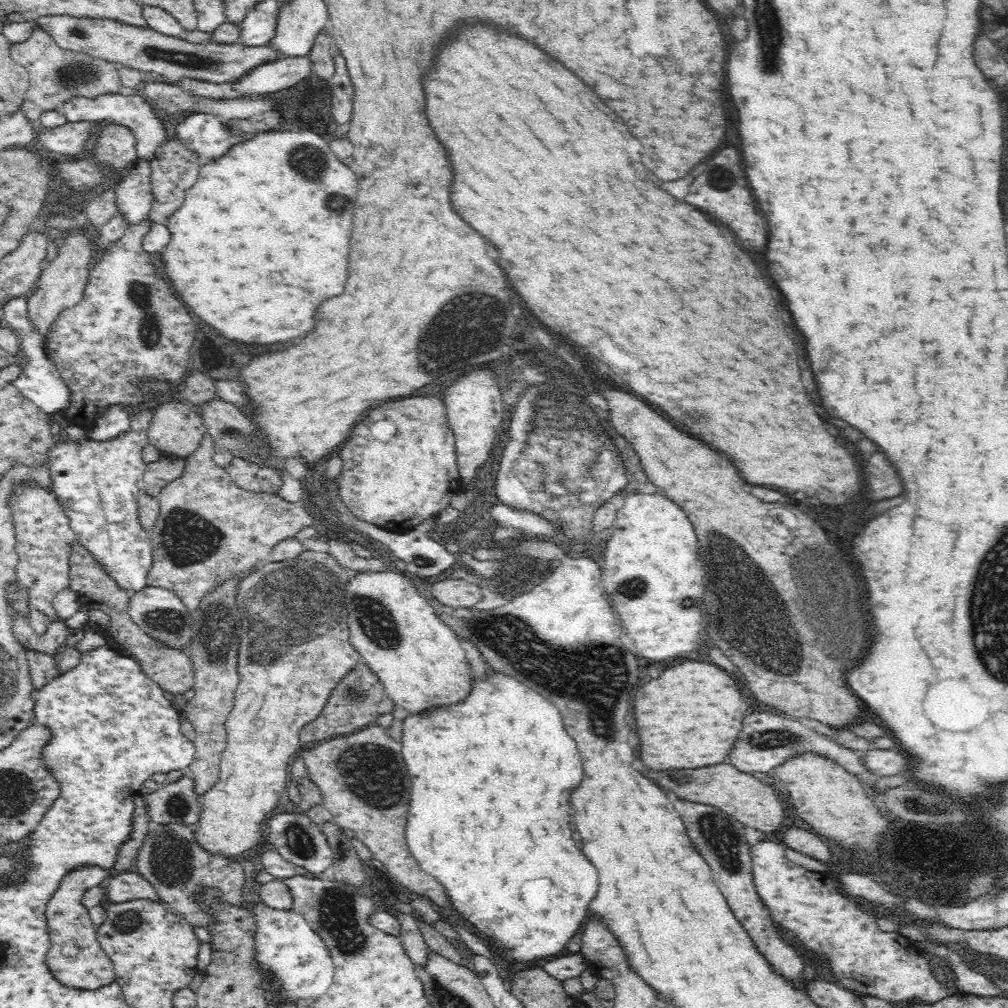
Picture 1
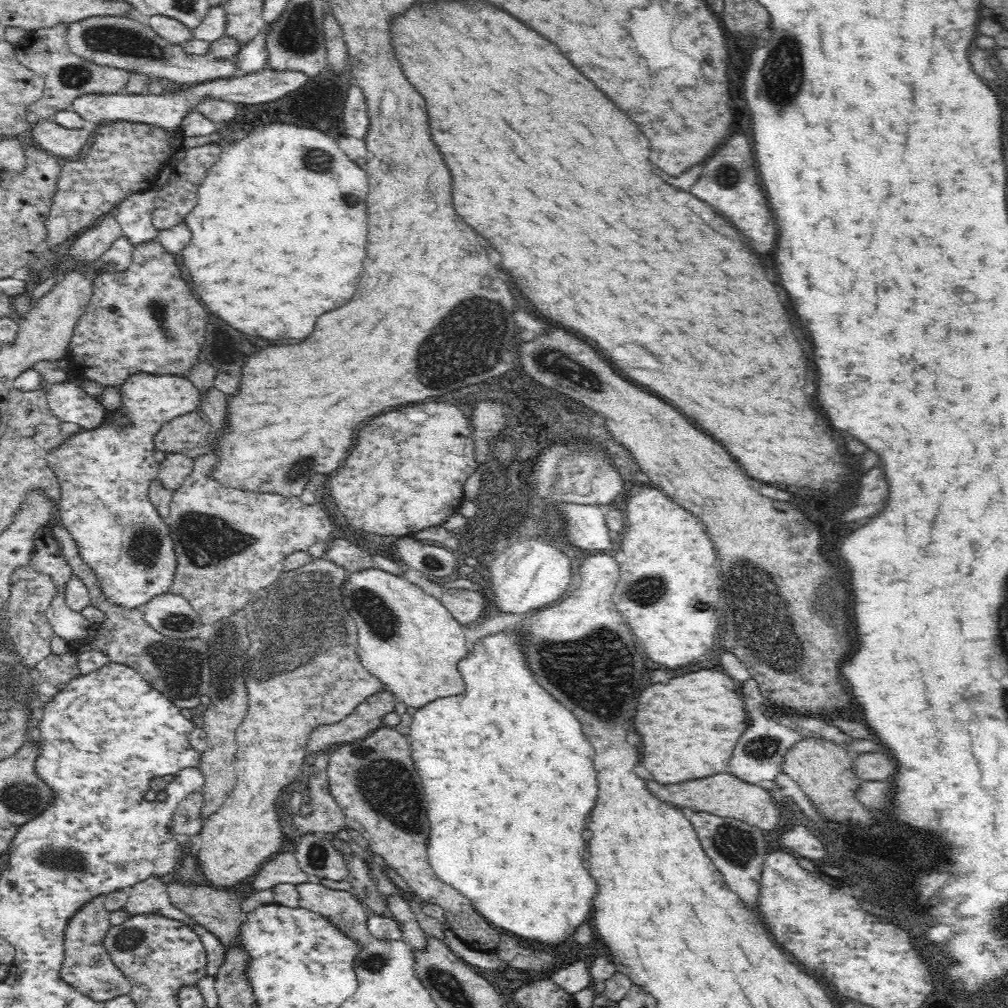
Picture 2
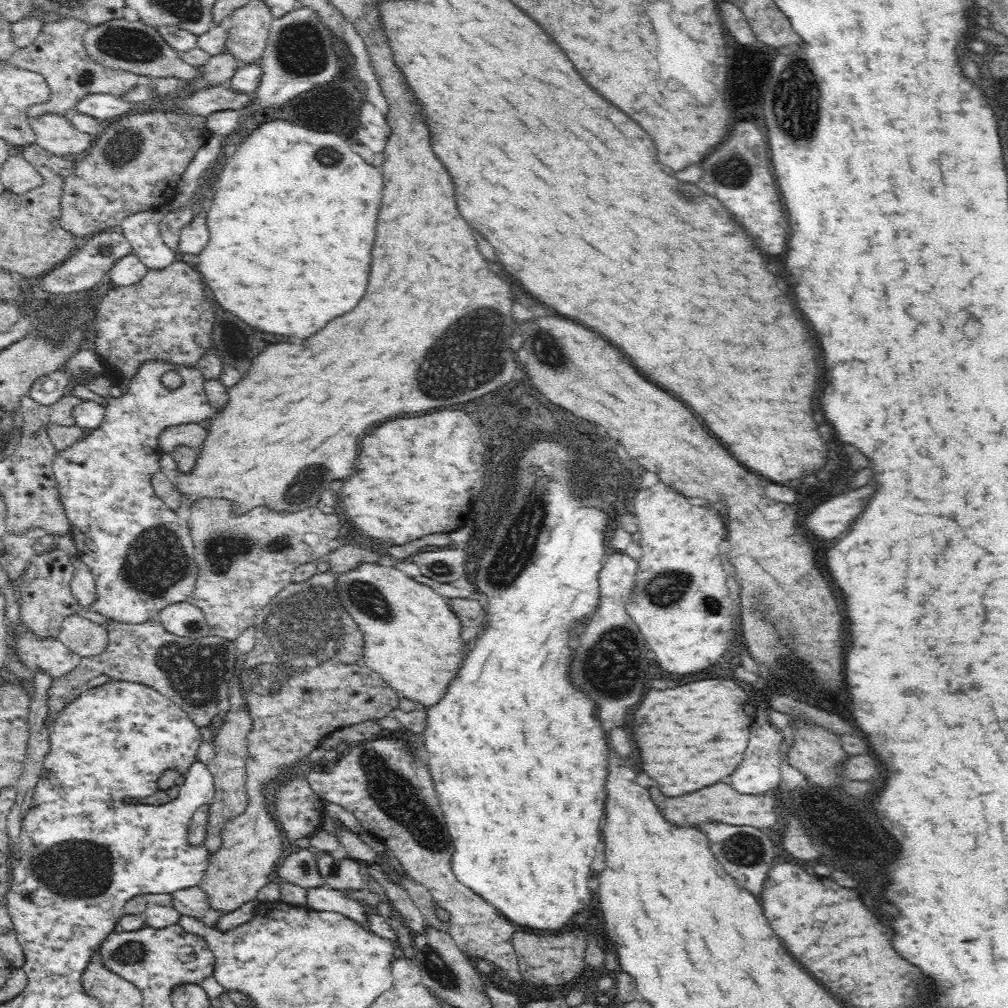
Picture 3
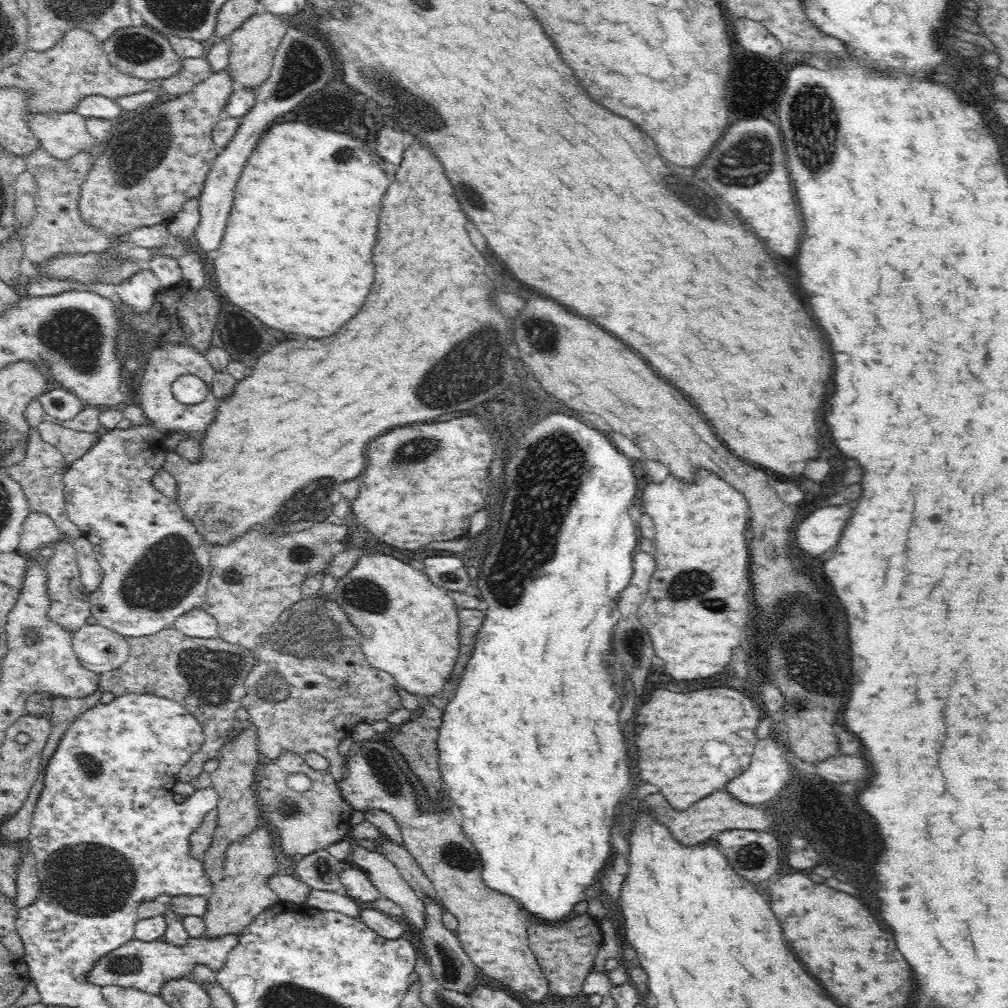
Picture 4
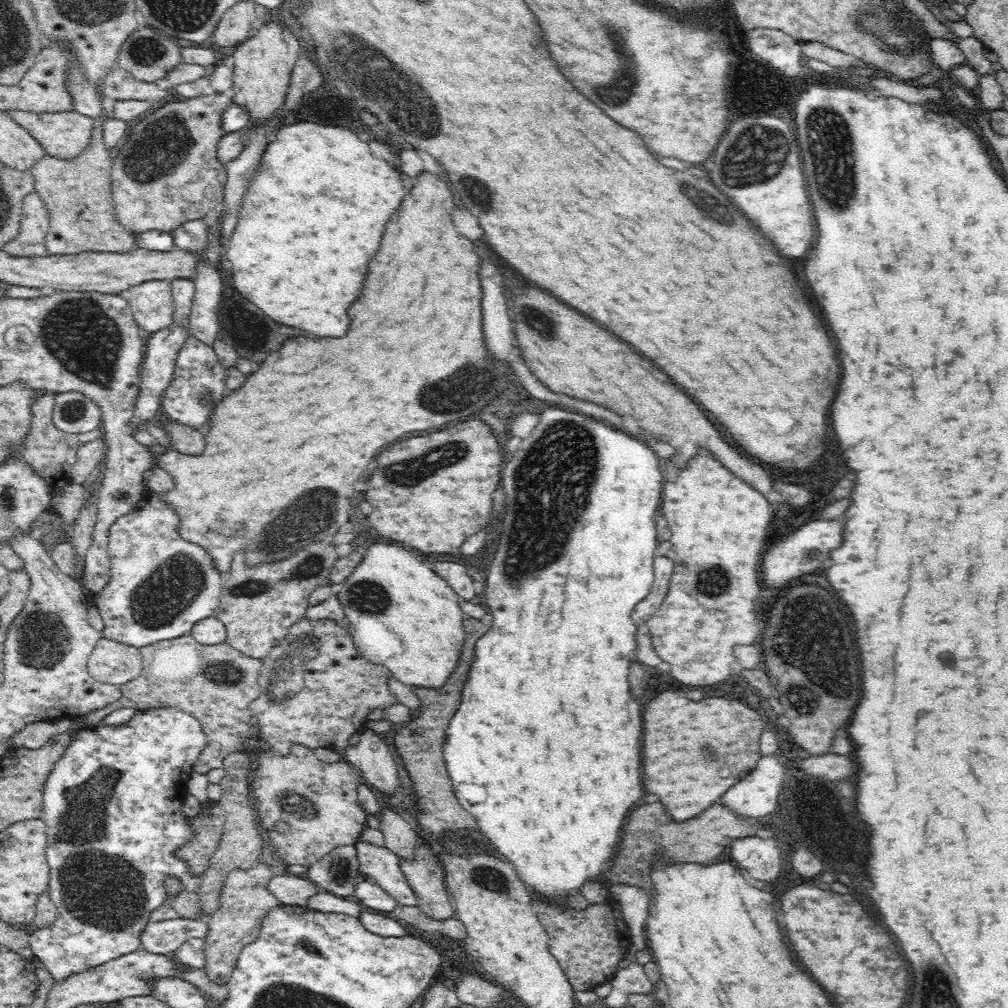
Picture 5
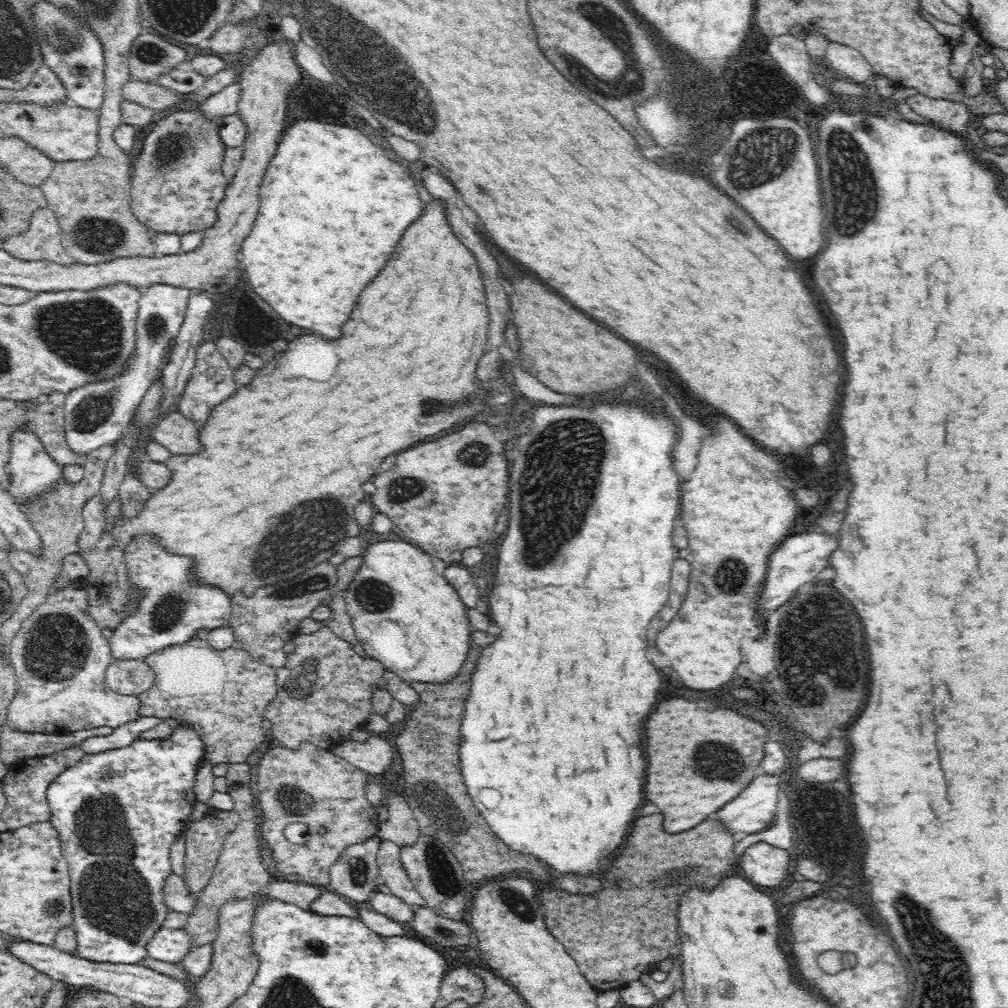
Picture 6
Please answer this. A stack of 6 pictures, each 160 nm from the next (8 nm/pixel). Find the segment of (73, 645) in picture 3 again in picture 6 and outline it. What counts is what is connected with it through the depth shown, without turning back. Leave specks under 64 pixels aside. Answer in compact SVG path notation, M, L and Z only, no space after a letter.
M115 660L106 669L106 685L117 694L136 697L152 690L154 673L144 661Z

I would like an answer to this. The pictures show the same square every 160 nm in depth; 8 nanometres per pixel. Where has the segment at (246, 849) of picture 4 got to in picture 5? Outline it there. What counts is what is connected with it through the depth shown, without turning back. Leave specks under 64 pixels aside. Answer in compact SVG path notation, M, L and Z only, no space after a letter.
M256 862L251 870L234 870L227 874L225 883L222 884L220 905L212 915L208 916L209 930L204 938L207 958L204 971L212 983L226 984L241 950L254 942L264 914L281 905L281 902L268 890L268 881L273 877L268 867L264 863Z

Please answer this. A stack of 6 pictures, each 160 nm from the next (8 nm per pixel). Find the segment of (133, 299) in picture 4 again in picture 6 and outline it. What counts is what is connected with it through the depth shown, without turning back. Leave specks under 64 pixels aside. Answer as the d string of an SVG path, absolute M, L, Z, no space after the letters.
M159 283L158 285L150 285L145 289L142 288L140 308L135 320L135 353L127 361L126 368L120 374L116 374L115 377L90 382L66 394L64 403L65 437L67 445L74 453L86 457L102 446L115 446L118 441L122 440L130 426L134 424L144 397L149 393L151 386L160 380L163 366L169 361L169 352L182 326L190 298L192 298L190 289L172 286L168 283Z

